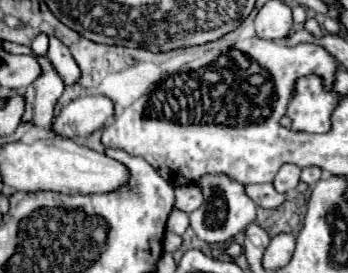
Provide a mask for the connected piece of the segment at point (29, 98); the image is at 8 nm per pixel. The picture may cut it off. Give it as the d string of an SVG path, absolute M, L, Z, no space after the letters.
M38 57L38 63L42 65L44 73L24 93L22 123L50 127L54 119L54 107L64 87L62 87L62 79L54 75L54 67L50 67L48 57Z

